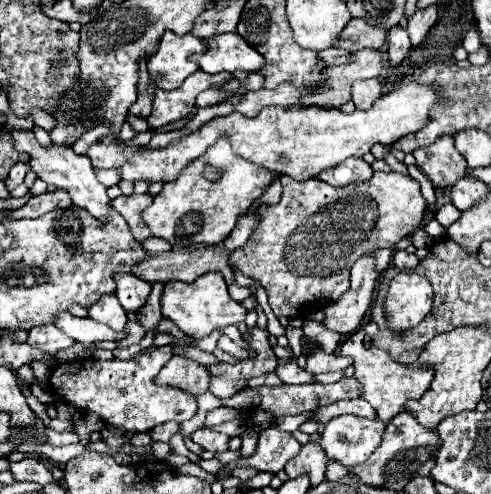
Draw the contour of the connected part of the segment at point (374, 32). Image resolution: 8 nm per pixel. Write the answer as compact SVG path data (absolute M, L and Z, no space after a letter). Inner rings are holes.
M352 18L348 26L340 32L336 46L346 48L350 52L358 52L366 48L378 50L384 42L386 42L386 32L382 28L374 28L366 24L362 18Z

